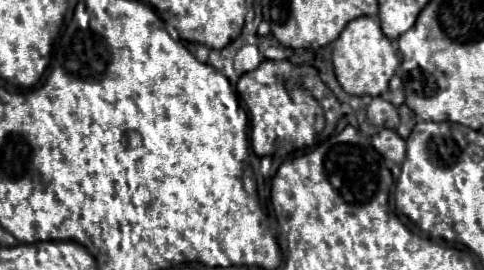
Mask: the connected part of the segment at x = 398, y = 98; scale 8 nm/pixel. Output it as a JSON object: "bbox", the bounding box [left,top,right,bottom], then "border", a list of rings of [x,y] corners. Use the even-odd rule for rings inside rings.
{"bbox":[382,77,404,107],"border":[[[392,77],[390,79],[390,89],[382,95],[386,101],[390,101],[390,103],[394,103],[396,107],[400,107],[402,103],[404,103],[404,87],[402,87],[402,79],[400,77]]]}

